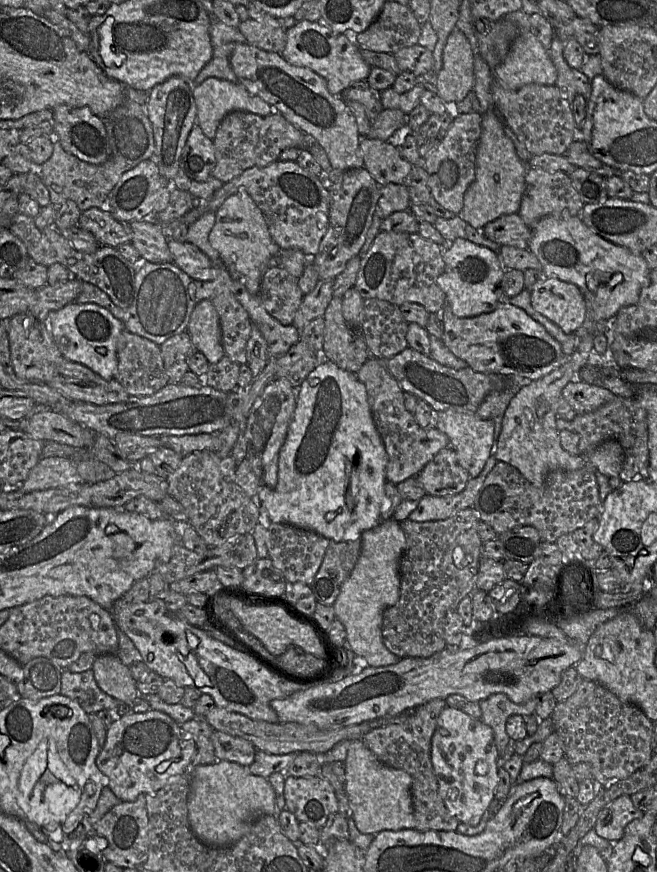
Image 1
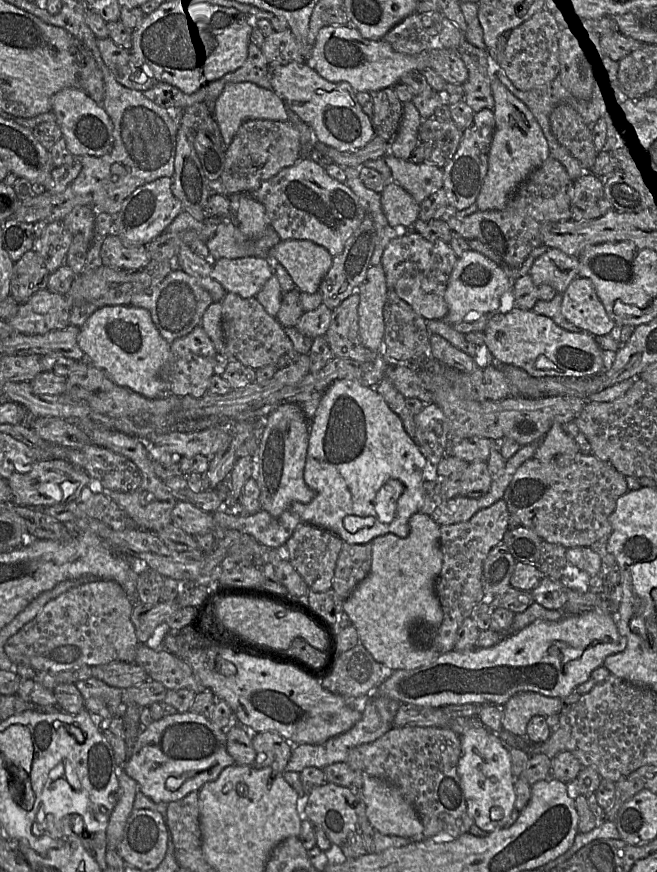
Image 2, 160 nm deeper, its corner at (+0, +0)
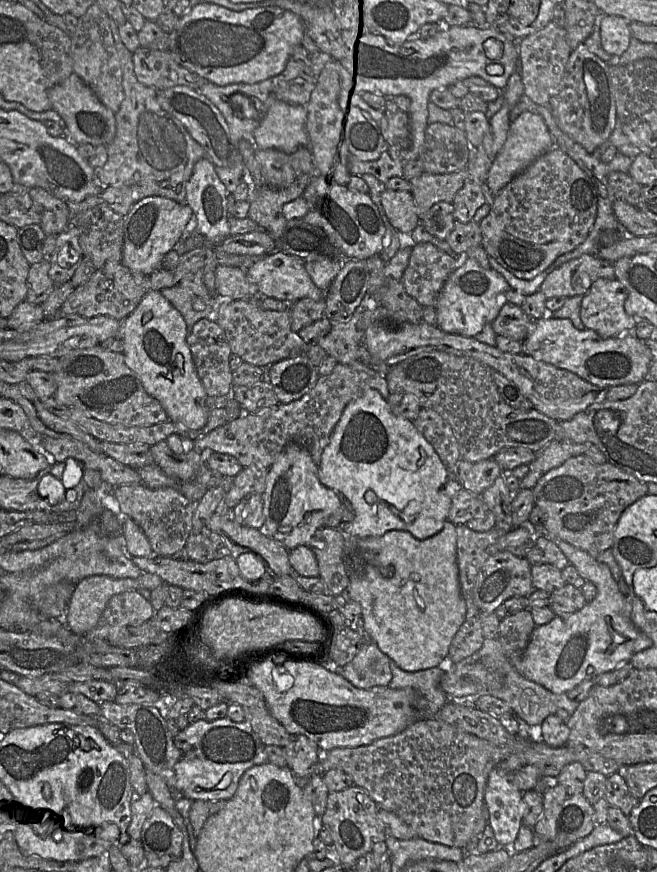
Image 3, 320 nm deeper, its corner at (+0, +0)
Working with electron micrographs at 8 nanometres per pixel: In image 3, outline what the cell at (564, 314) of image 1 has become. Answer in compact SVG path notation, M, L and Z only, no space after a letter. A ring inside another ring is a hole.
M617 279L595 281L582 297L580 317L586 329L593 330L603 337L619 337L634 330L638 320L625 311L627 293Z

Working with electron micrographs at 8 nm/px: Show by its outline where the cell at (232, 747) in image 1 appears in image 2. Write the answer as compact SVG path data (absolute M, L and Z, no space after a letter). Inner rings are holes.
M256 732L252 734L253 748L256 752L253 768L270 767L283 773L292 754L294 745L275 732Z

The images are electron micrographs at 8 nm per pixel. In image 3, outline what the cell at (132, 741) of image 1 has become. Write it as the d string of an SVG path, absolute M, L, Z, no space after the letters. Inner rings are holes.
M202 719L178 732L175 742L182 752L174 766L175 789L193 801L231 799L242 775L251 767L268 762L265 744L247 721Z

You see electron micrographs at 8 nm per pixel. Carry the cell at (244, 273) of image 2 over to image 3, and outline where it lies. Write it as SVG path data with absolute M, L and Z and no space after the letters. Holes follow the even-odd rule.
M273 251L257 258L245 271L249 279L257 286L260 297L268 297L280 301L295 302L303 298L321 300L325 291L320 290L311 280L303 259L287 255L283 252Z

